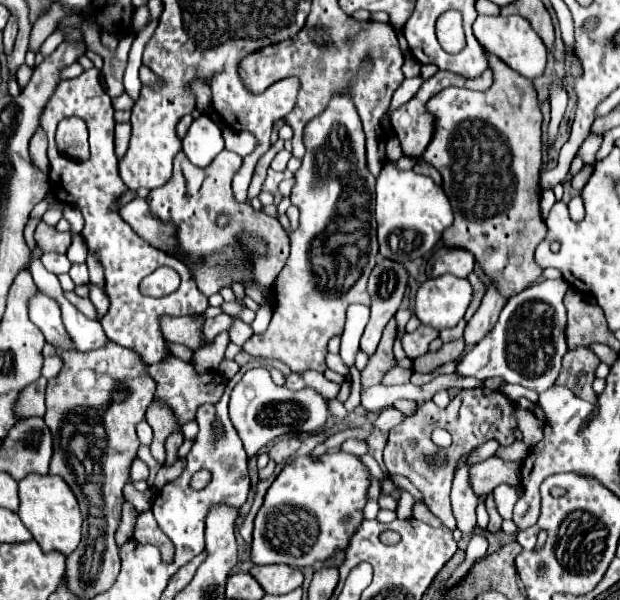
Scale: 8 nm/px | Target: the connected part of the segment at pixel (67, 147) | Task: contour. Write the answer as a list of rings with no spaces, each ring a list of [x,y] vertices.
[[[68,117],[68,121],[58,123],[56,131],[56,145],[60,153],[64,153],[70,159],[86,161],[88,159],[88,133],[86,125],[78,117]]]

